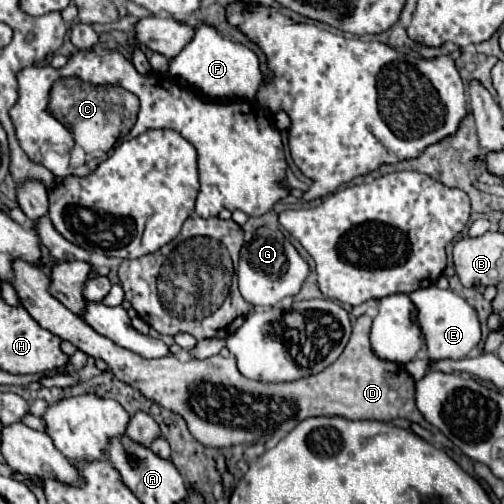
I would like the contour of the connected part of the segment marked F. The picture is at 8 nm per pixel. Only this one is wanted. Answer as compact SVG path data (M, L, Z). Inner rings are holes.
M196 20L194 38L182 48L182 52L168 62L168 74L180 82L192 84L202 96L216 100L254 100L262 82L266 80L260 70L260 60L244 44L236 44L218 34L218 30L206 20Z

